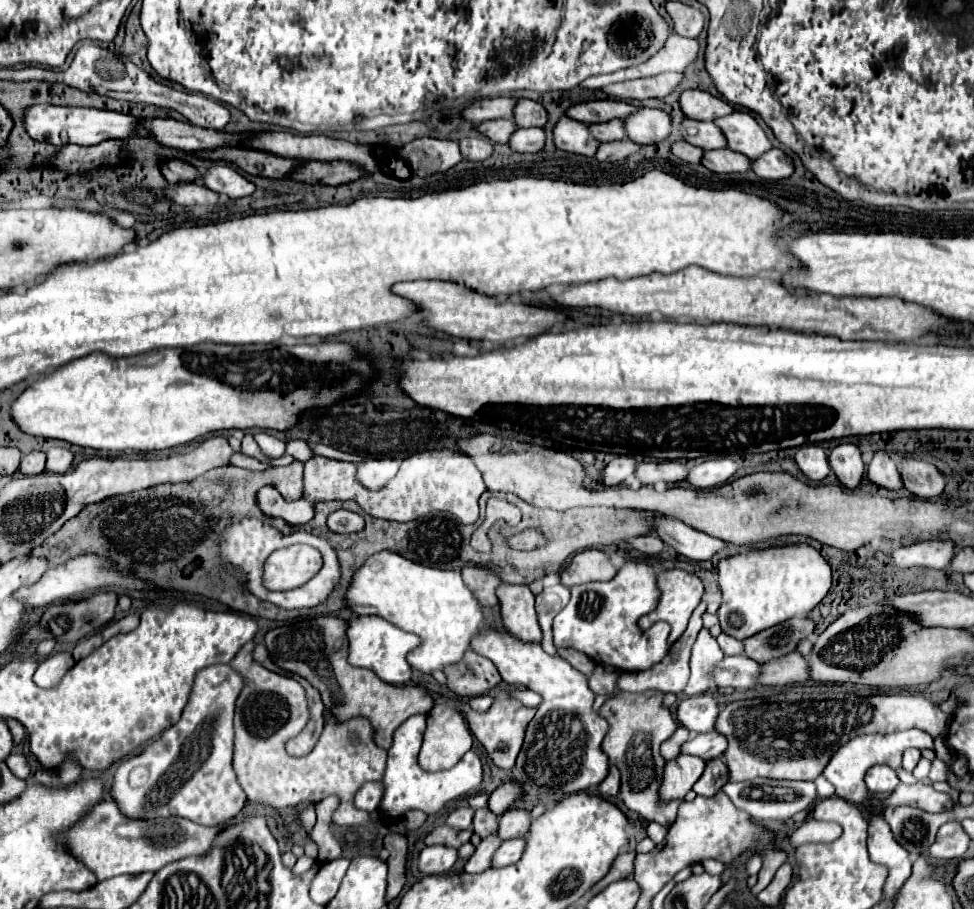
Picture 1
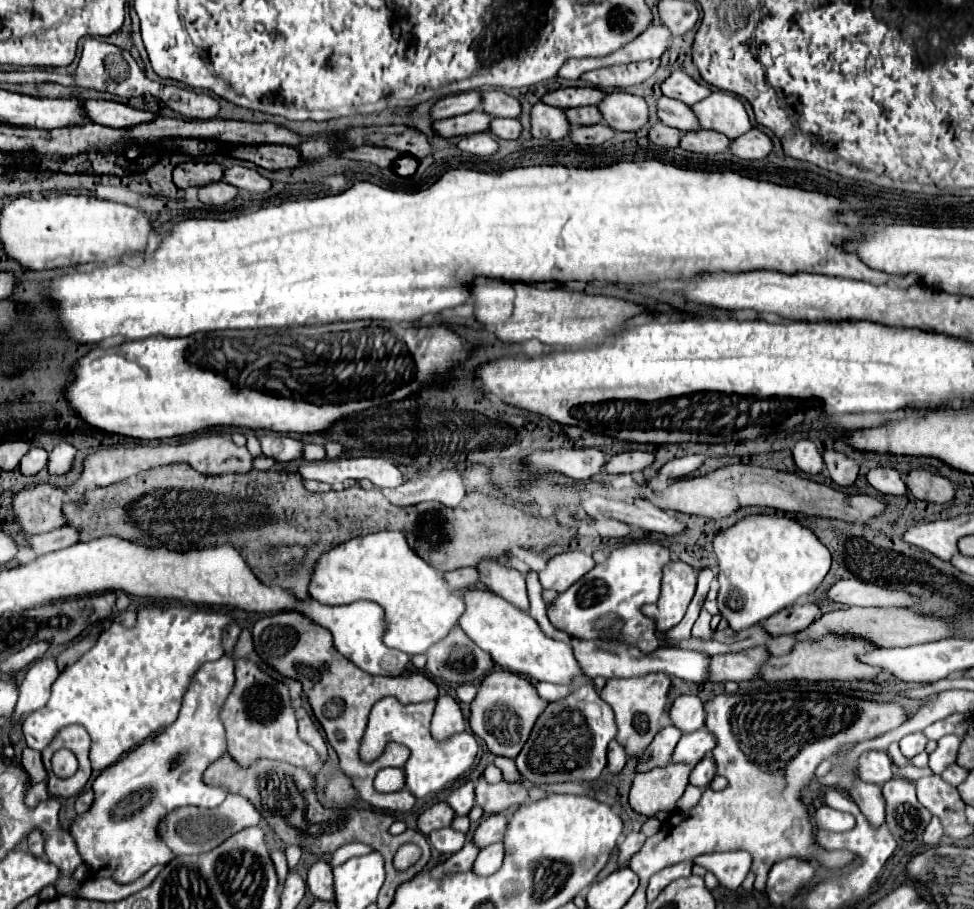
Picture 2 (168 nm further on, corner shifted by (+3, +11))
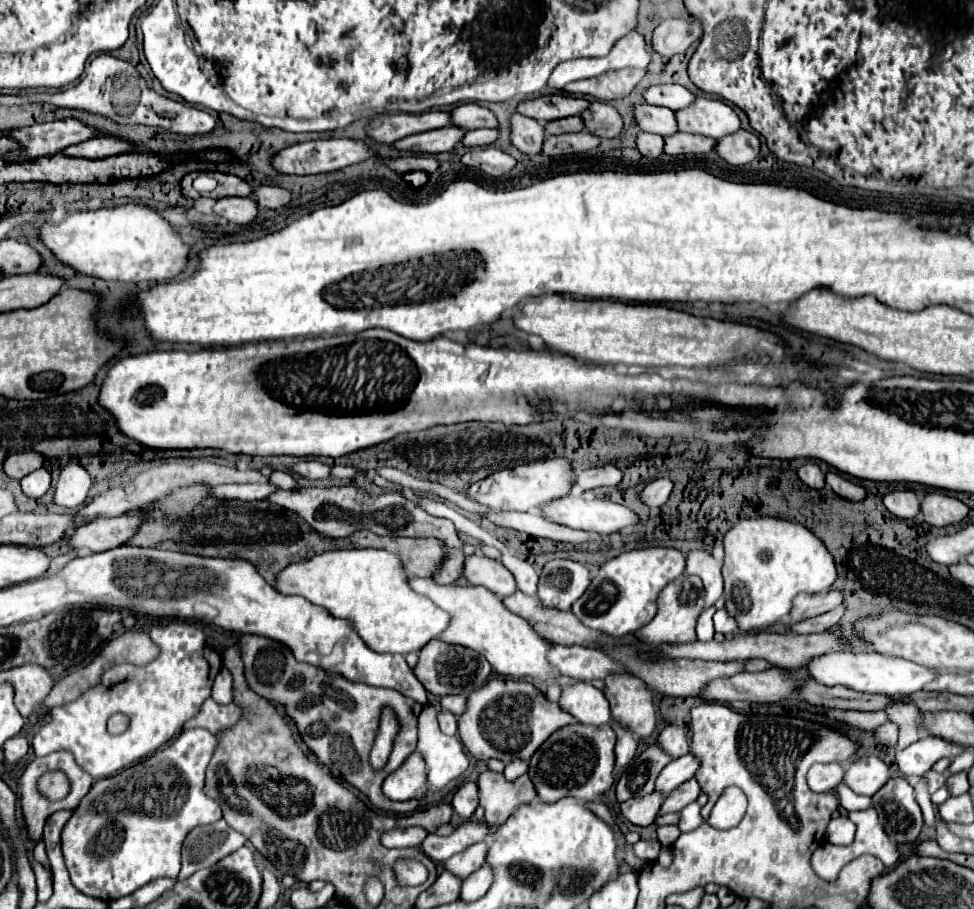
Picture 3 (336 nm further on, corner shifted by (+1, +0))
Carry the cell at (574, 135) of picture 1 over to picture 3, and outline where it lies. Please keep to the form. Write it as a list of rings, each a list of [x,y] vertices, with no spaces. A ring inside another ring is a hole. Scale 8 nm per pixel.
[[[513,113],[509,119],[511,129],[511,143],[525,155],[541,153],[541,145],[545,141],[545,129],[539,121]]]

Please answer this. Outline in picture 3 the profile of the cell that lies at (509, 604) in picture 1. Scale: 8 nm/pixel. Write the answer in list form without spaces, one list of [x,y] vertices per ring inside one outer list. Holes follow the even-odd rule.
[[[469,555],[463,565],[463,577],[471,585],[487,587],[501,599],[517,591],[513,573],[501,561],[489,559],[485,555]]]

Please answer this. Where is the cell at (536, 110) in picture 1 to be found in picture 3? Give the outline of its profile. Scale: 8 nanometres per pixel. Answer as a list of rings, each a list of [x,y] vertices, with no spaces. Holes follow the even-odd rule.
[[[467,103],[451,111],[451,125],[469,131],[469,129],[479,129],[479,127],[497,127],[497,119],[489,109],[479,107],[475,103]]]

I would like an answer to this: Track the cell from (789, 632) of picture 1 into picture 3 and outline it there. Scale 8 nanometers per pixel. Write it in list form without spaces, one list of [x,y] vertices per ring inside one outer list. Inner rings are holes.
[[[839,607],[839,609],[831,609],[831,613],[823,613],[819,617],[793,623],[791,631],[793,633],[823,633],[839,623],[839,619],[843,617],[843,611],[845,611],[845,607]]]

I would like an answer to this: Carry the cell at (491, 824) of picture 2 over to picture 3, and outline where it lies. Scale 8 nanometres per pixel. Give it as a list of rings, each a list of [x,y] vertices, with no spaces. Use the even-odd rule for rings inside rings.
[[[487,843],[471,845],[463,853],[447,859],[445,861],[445,869],[449,873],[455,873],[455,877],[465,879],[467,875],[471,875],[473,871],[477,871],[485,863],[485,855],[487,855]]]

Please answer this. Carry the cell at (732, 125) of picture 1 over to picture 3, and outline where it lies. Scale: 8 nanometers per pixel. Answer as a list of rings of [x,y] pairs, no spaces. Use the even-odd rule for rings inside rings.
[[[695,97],[687,109],[679,109],[675,113],[675,119],[679,131],[705,135],[711,139],[721,139],[741,127],[737,113],[727,103],[707,97]]]

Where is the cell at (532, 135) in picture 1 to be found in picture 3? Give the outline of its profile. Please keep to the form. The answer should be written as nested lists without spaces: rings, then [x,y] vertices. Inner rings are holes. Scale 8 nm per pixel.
[[[473,129],[463,135],[461,145],[465,147],[485,147],[491,145],[497,139],[497,129]]]

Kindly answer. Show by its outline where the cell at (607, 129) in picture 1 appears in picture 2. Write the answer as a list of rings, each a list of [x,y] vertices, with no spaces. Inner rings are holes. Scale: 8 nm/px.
[[[585,106],[585,108],[571,108],[565,112],[569,122],[573,126],[593,126],[593,124],[601,124],[601,112],[597,110],[597,106]]]

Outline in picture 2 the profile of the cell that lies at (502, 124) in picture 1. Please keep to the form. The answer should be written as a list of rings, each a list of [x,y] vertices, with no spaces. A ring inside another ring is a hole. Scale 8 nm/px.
[[[469,112],[461,116],[453,116],[447,120],[437,120],[433,124],[435,132],[449,138],[449,136],[465,136],[475,132],[489,132],[489,120],[493,120],[491,114],[483,112]]]

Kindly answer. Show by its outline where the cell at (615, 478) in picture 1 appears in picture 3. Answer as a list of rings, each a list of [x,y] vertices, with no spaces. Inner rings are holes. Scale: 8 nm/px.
[[[545,459],[545,461],[533,461],[523,463],[513,469],[505,467],[495,471],[493,475],[471,483],[467,489],[467,497],[477,501],[483,507],[499,509],[499,511],[523,511],[523,513],[535,513],[541,505],[563,497],[573,487],[573,475],[571,467],[565,459]]]

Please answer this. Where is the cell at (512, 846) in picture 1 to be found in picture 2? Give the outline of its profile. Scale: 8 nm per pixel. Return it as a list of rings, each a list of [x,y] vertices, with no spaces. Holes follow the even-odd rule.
[[[503,842],[485,846],[473,864],[473,872],[479,876],[489,876],[489,874],[497,872],[497,868],[501,868],[501,862],[503,862],[503,852],[505,852]]]

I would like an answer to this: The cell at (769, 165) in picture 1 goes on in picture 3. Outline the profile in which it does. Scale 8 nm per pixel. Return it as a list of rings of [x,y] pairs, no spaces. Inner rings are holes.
[[[739,129],[739,133],[721,137],[715,145],[715,153],[729,165],[747,165],[759,155],[759,139],[755,133]]]

